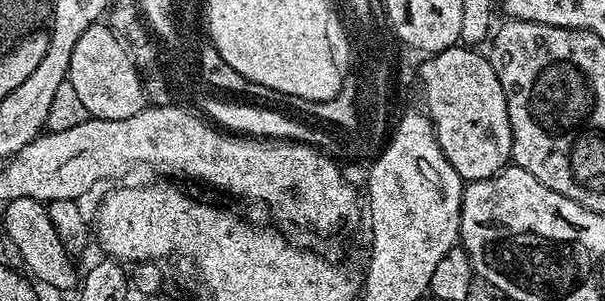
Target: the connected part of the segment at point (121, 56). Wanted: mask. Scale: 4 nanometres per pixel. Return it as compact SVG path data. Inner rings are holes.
M106 23L89 26L77 46L73 46L73 58L69 62L67 79L77 90L88 117L97 120L124 120L133 118L145 106L145 93L139 69L129 55L124 41Z

